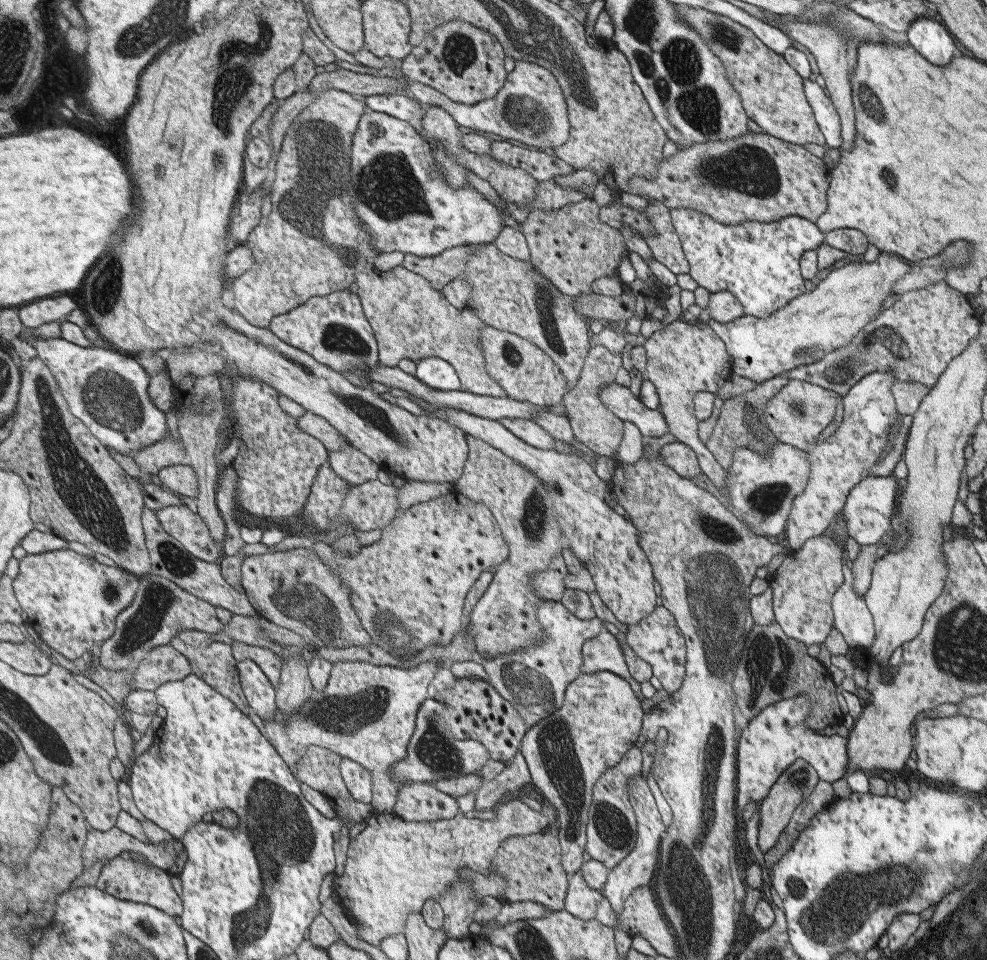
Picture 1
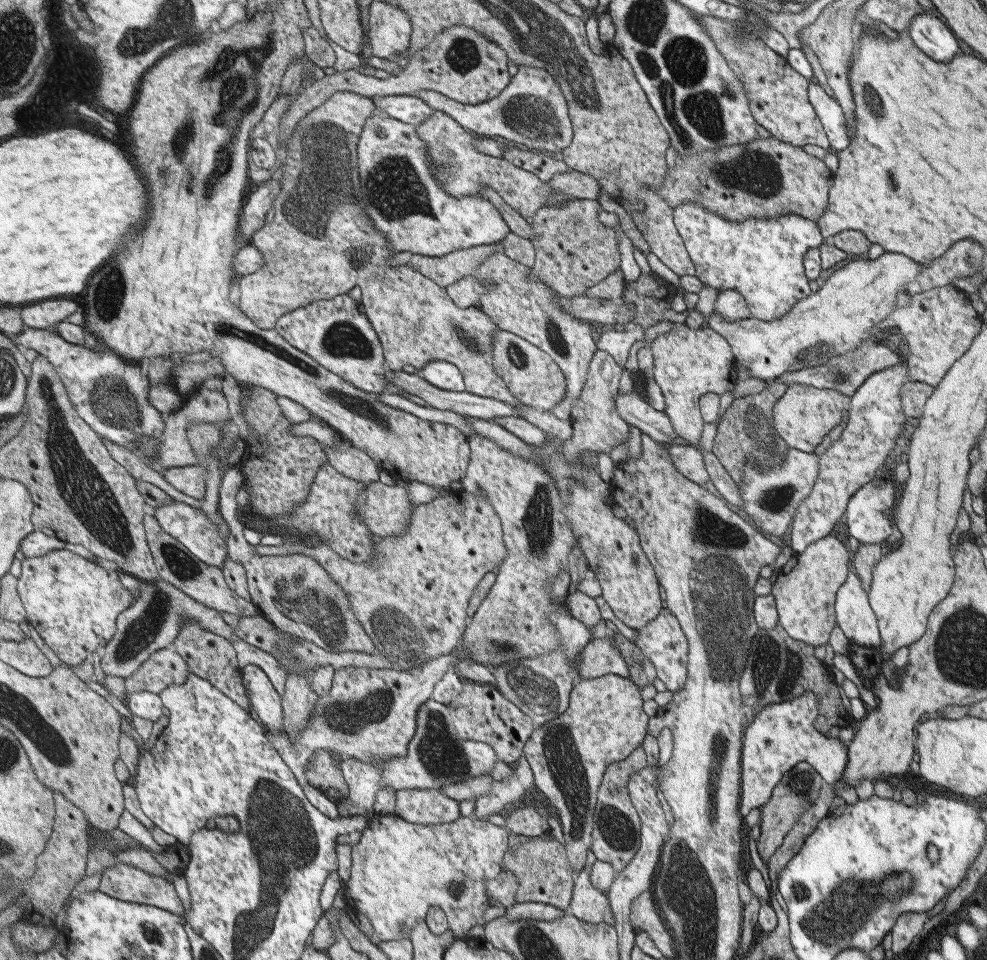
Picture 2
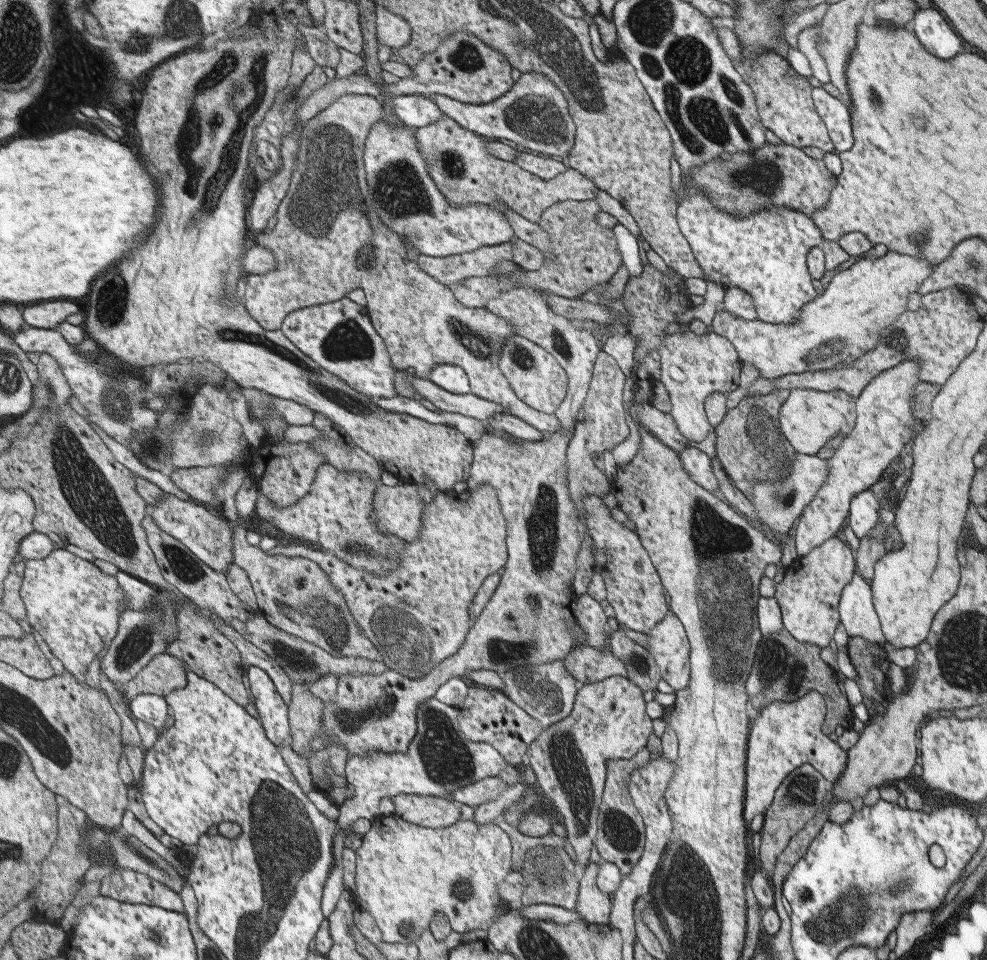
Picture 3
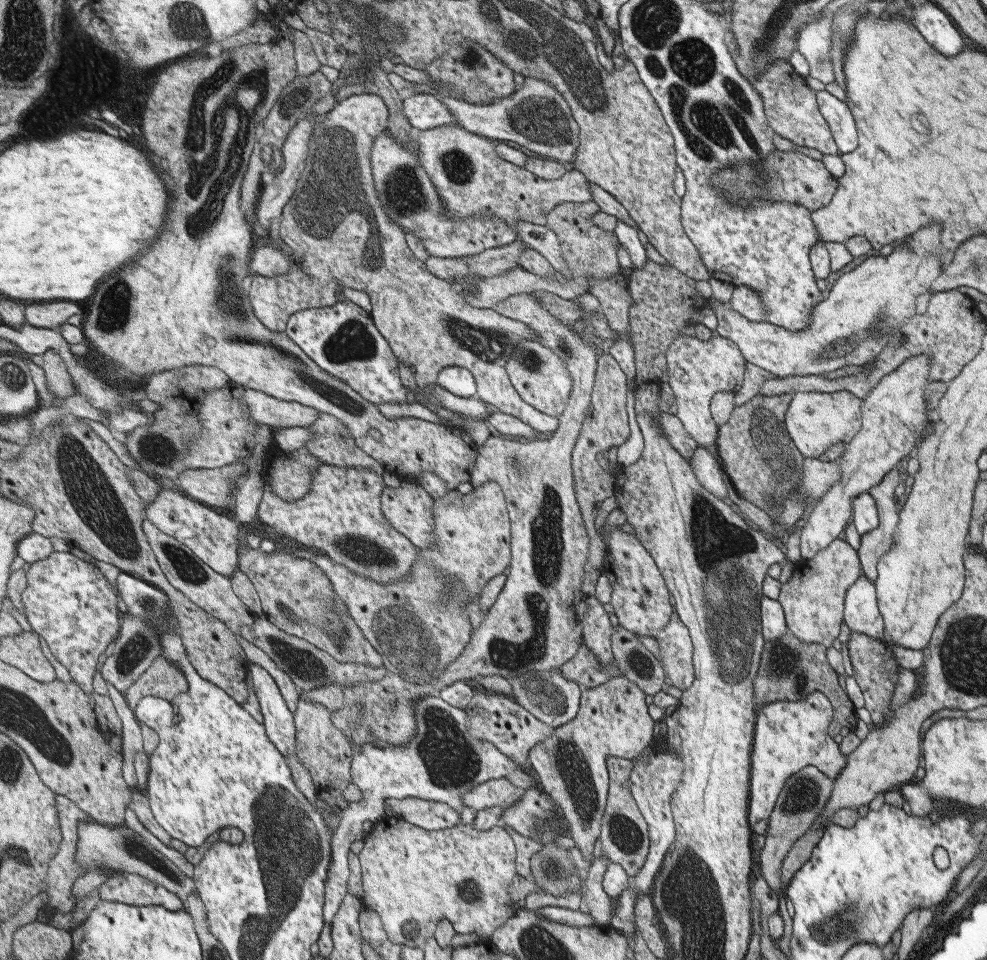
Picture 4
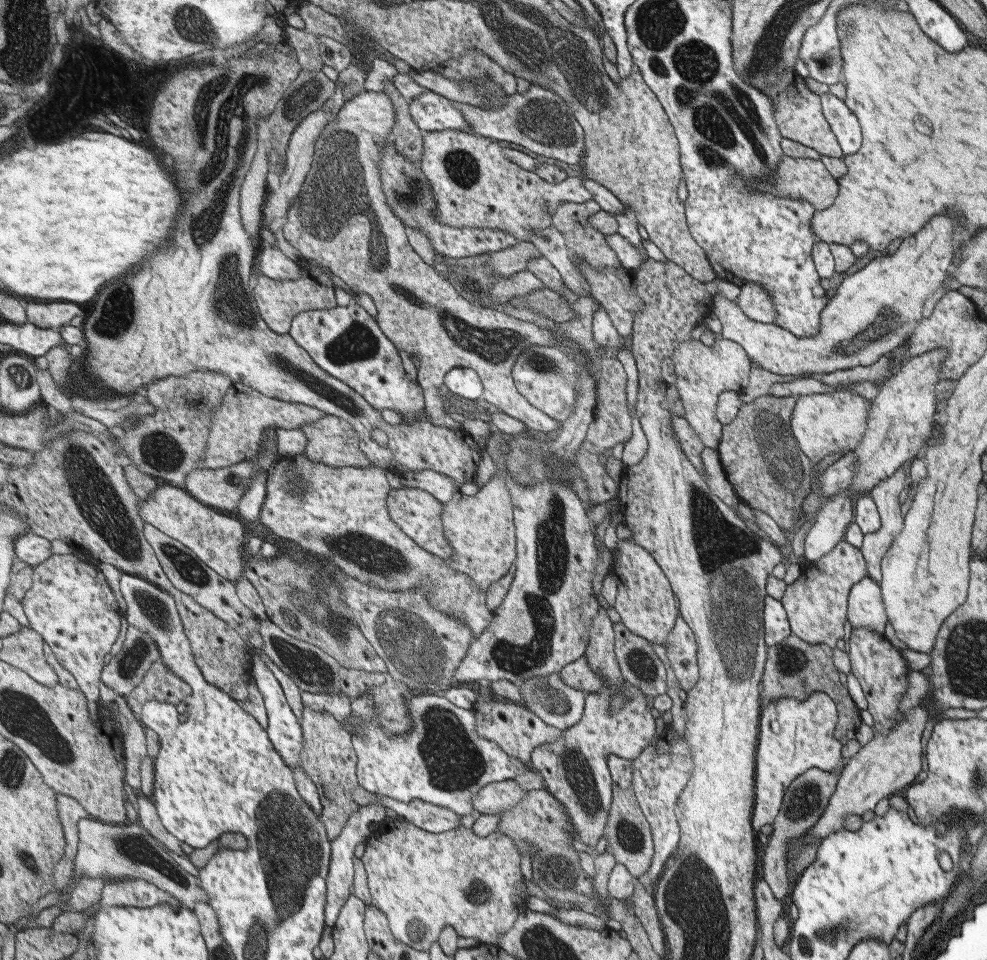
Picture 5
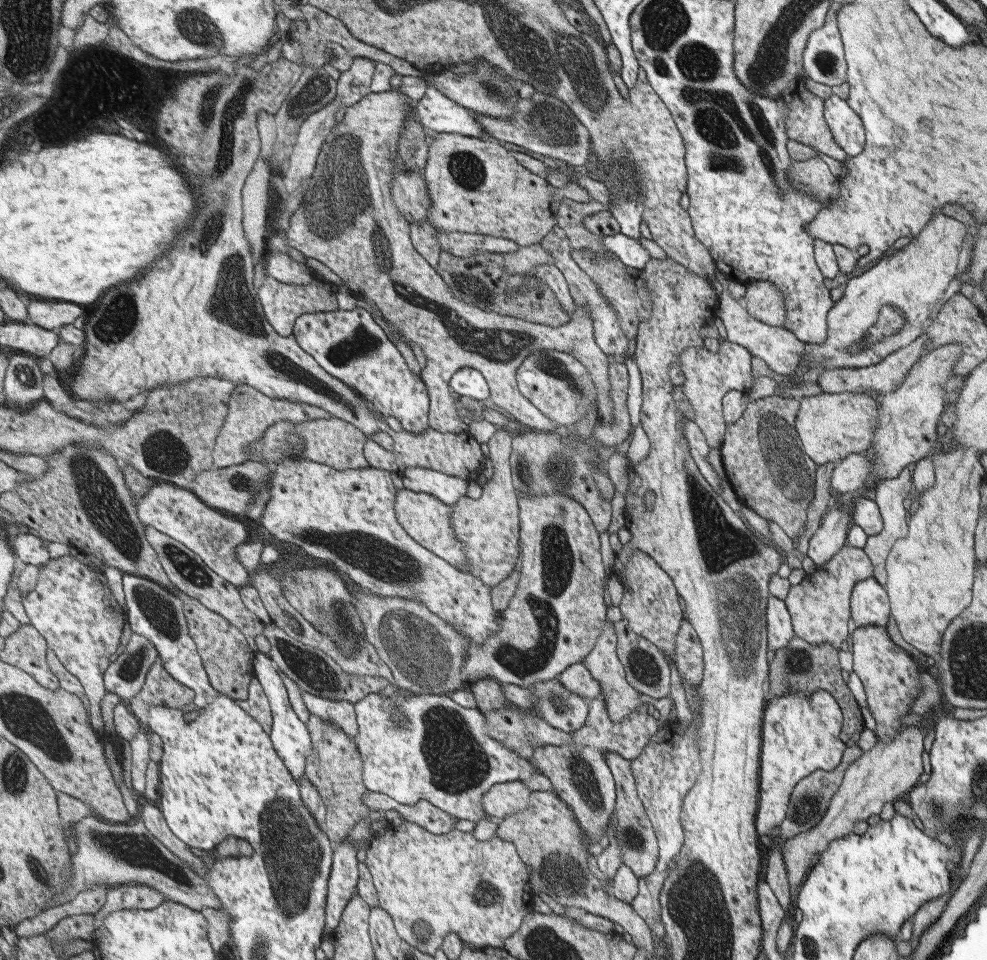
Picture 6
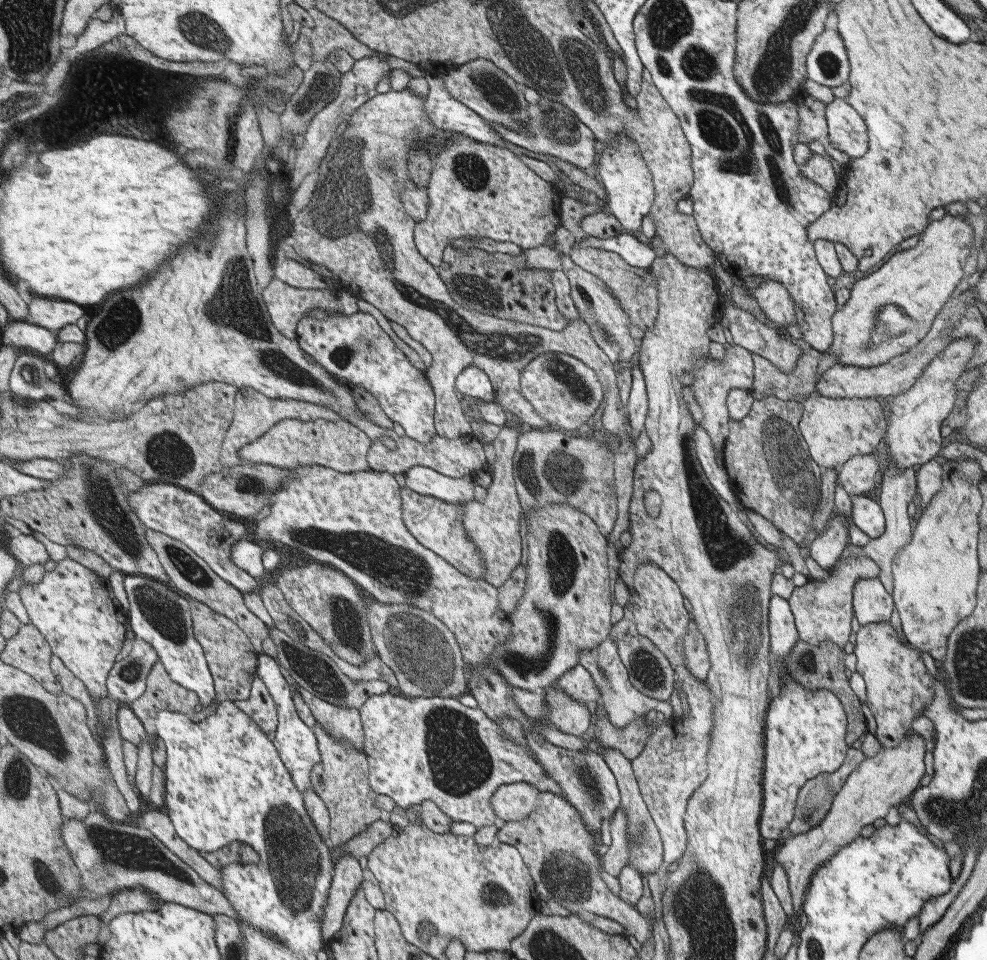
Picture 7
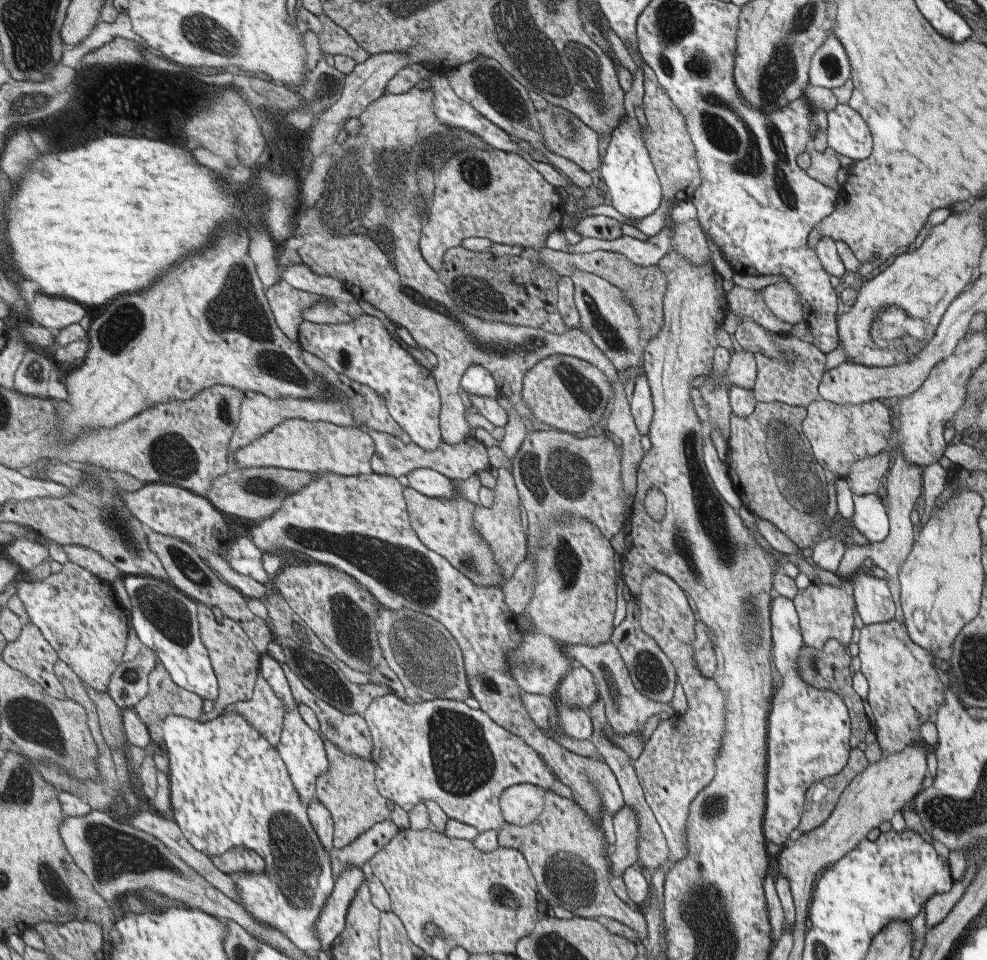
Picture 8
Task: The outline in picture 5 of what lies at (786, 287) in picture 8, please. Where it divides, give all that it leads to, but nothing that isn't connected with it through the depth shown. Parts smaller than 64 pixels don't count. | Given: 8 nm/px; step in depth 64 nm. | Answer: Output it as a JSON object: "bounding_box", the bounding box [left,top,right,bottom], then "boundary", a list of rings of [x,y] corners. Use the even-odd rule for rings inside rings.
{"bounding_box":[734,284,778,324],"boundary":[[[758,284],[742,285],[734,302],[751,320],[771,324],[776,322],[776,318],[778,318],[778,309],[775,308],[769,292],[761,289]]]}

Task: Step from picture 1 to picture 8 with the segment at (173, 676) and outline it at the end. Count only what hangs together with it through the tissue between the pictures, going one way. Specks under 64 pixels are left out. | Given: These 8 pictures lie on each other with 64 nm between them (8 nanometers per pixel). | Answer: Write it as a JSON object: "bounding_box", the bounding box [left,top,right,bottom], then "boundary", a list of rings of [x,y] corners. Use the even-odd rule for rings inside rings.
{"bounding_box":[133,662,204,754],"boundary":[[[161,662],[157,663],[157,666],[149,674],[149,692],[143,700],[139,700],[137,704],[133,706],[133,709],[137,712],[137,716],[149,730],[149,736],[151,740],[158,743],[162,754],[168,753],[166,742],[164,740],[164,733],[162,732],[162,723],[167,715],[181,715],[188,719],[199,718],[204,712],[204,698],[195,694],[182,686],[179,686],[172,678],[170,672],[165,668],[165,665]]]}

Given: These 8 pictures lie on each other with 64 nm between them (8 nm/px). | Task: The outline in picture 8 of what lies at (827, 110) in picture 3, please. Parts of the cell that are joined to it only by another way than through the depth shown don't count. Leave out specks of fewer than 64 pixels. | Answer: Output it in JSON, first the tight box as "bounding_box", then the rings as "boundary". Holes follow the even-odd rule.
{"bounding_box":[826,103,871,162],"boundary":[[[837,103],[827,111],[826,123],[827,148],[854,162],[870,156],[871,136],[866,121],[848,103]]]}

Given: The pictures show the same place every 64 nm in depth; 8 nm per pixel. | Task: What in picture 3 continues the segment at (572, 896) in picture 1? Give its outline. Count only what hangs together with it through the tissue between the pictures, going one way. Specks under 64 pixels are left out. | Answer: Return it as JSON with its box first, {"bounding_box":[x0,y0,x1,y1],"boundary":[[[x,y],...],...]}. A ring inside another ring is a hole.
{"bounding_box":[574,862,612,925],"boundary":[[[587,862],[586,869],[579,880],[578,904],[574,911],[586,923],[607,925],[612,900],[610,895],[601,892],[595,886],[595,875],[599,869],[599,862]]]}

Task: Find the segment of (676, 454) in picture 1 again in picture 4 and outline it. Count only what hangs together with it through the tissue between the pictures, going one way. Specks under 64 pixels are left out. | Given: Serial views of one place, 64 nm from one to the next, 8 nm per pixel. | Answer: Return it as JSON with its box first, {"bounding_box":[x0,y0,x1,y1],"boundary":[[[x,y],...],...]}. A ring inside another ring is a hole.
{"bounding_box":[687,446,726,499],"boundary":[[[703,446],[695,448],[691,453],[690,460],[687,460],[692,466],[699,484],[703,485],[706,492],[719,499],[726,497],[723,478],[721,478],[721,466],[717,464],[715,458]]]}

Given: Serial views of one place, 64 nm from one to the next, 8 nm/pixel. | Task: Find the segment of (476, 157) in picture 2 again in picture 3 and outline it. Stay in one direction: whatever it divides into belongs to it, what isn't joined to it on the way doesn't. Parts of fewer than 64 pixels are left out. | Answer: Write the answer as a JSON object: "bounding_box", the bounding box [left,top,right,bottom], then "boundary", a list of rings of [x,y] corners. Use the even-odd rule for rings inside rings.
{"bounding_box":[414,115,596,223],"boundary":[[[441,115],[437,121],[416,128],[414,131],[414,136],[419,136],[418,148],[423,148],[422,156],[427,156],[427,168],[431,168],[431,180],[435,180],[434,184],[439,184],[439,188],[443,188],[443,192],[447,192],[447,200],[451,200],[451,204],[455,204],[455,207],[461,207],[465,203],[479,203],[489,205],[489,207],[493,207],[499,212],[503,212],[503,209],[507,207],[507,210],[519,214],[529,222],[536,223],[539,214],[549,204],[553,204],[553,200],[561,202],[561,200],[567,199],[569,201],[580,201],[595,198],[596,184],[585,178],[577,170],[568,168],[561,174],[555,175],[553,179],[543,180],[542,177],[519,168],[514,162],[501,160],[493,156],[490,152],[487,152],[488,140],[486,138],[468,131],[445,115]]]}

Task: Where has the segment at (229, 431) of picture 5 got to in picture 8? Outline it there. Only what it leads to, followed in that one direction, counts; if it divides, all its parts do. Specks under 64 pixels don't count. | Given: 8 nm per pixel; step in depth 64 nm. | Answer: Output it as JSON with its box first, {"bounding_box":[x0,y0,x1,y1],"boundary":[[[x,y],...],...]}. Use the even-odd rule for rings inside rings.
{"bounding_box":[228,349,401,463],"boundary":[[[303,349],[302,357],[312,369],[317,371],[319,375],[325,377],[327,385],[333,387],[333,391],[335,391],[333,398],[325,396],[323,400],[313,400],[313,398],[272,399],[267,395],[255,391],[247,391],[245,393],[245,399],[243,399],[243,405],[241,405],[241,422],[237,425],[235,434],[231,437],[230,452],[228,455],[229,463],[231,463],[233,452],[237,452],[239,448],[251,444],[254,440],[272,431],[287,419],[329,421],[341,426],[353,426],[361,429],[366,428],[366,430],[373,429],[382,433],[395,435],[399,438],[401,437],[401,426],[389,416],[383,398],[381,398],[375,390],[371,390],[369,386],[365,386],[363,383],[359,384],[355,382],[355,380],[351,380],[351,378],[345,374],[335,372],[325,360],[321,360],[319,356],[312,352]]]}

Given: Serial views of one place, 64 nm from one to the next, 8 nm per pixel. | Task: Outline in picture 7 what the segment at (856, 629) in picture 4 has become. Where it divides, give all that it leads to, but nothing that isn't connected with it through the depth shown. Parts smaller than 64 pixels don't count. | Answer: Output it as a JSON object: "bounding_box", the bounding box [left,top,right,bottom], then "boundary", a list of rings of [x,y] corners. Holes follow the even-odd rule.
{"bounding_box":[853,577,893,626],"boundary":[[[877,577],[859,578],[853,586],[853,616],[858,626],[888,622],[893,602]]]}

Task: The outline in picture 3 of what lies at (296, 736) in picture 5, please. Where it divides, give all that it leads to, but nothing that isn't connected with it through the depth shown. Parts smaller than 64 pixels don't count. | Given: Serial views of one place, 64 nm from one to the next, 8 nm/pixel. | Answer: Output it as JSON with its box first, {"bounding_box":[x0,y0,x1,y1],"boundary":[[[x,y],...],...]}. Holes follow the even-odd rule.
{"bounding_box":[246,666,293,746],"boundary":[[[250,666],[246,668],[246,677],[259,710],[259,719],[270,739],[278,746],[293,746],[290,709],[270,674],[258,666]]]}

